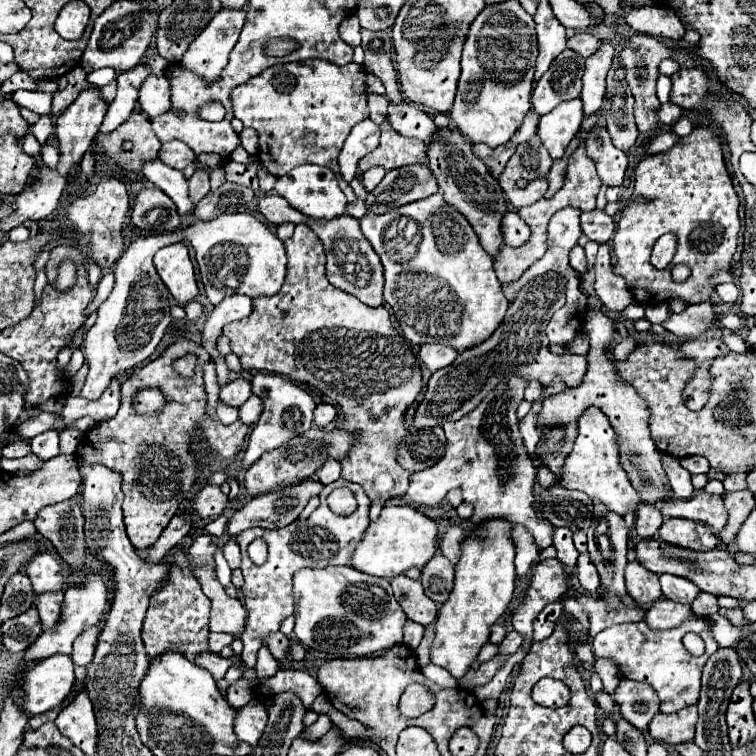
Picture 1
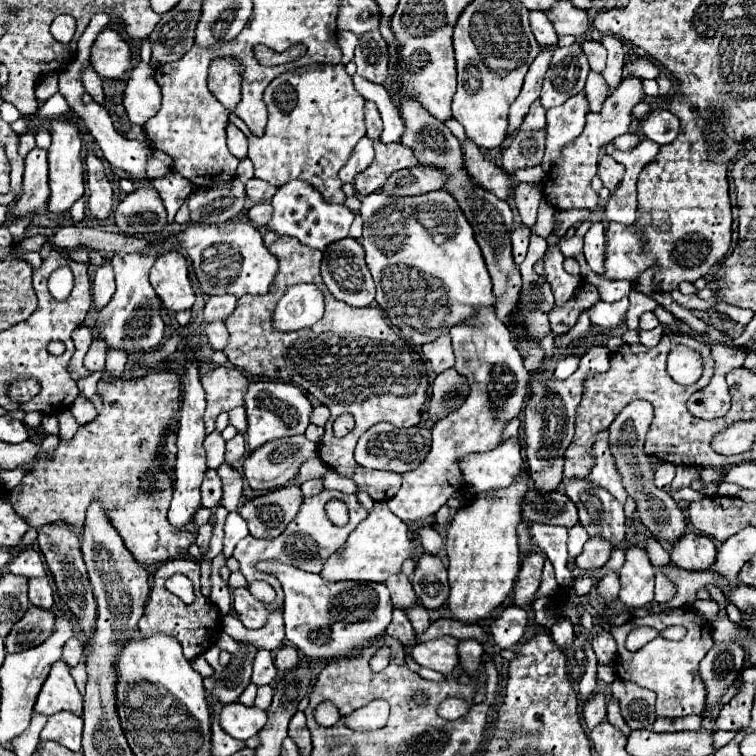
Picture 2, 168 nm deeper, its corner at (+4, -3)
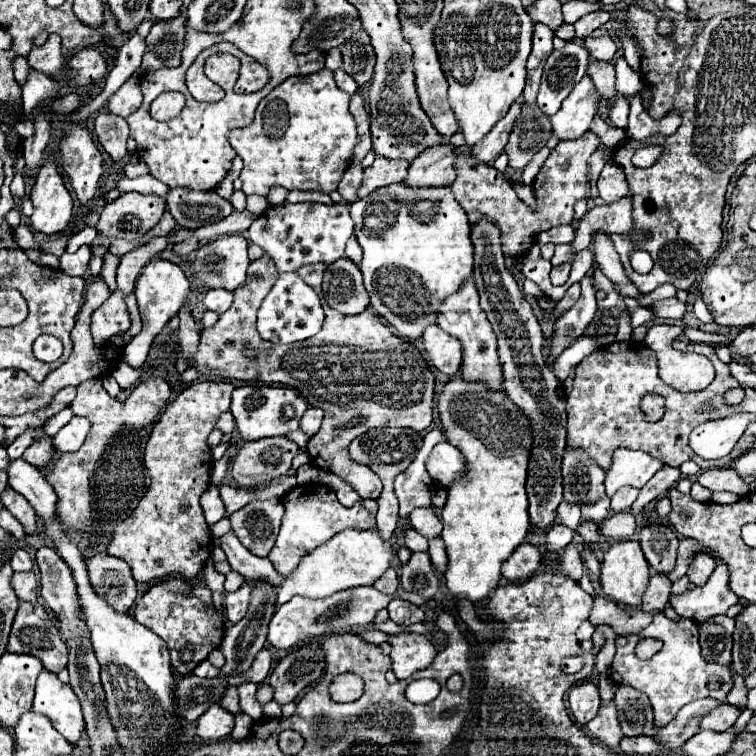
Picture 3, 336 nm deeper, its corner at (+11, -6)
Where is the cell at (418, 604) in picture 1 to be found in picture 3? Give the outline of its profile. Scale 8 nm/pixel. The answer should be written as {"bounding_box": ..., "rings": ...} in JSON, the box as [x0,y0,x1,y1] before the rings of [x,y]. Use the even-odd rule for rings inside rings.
{"bounding_box":[374,568,400,596],"rings":[[[388,568],[388,570],[378,578],[378,582],[374,584],[376,590],[380,590],[382,594],[388,594],[388,596],[392,596],[392,594],[398,590],[398,586],[400,586],[400,580],[398,580],[394,568]]]}

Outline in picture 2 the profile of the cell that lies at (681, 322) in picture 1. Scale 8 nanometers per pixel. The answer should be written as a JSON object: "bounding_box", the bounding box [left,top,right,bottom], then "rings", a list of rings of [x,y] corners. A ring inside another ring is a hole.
{"bounding_box":[639,325,665,347],"rings":[[[657,325],[651,331],[639,331],[639,337],[641,337],[641,343],[645,347],[655,347],[659,343],[659,339],[663,337],[663,333],[665,333],[665,327],[663,325]]]}

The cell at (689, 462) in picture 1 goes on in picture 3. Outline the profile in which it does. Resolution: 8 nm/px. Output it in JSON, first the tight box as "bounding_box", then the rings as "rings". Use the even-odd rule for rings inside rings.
{"bounding_box":[698,468,750,496],"rings":[[[710,468],[710,470],[704,470],[704,472],[700,472],[698,482],[708,490],[724,490],[724,492],[734,492],[738,496],[750,492],[748,484],[736,474],[734,468]]]}

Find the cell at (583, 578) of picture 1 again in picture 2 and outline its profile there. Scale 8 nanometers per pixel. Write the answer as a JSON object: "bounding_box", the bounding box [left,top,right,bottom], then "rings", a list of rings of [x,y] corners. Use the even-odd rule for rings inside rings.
{"bounding_box":[575,539,611,575],"rings":[[[591,539],[585,543],[583,553],[575,559],[575,567],[583,575],[593,575],[607,563],[609,555],[611,555],[611,545],[607,541]]]}

